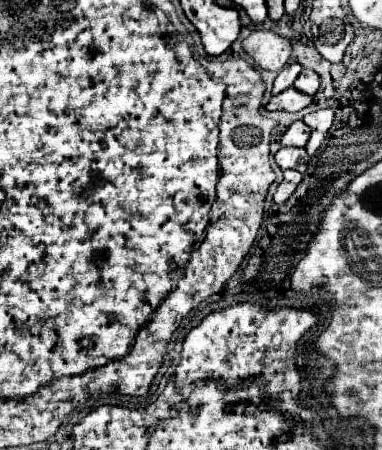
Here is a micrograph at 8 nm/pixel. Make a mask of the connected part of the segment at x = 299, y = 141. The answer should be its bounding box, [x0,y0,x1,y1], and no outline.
[282,120,310,146]

